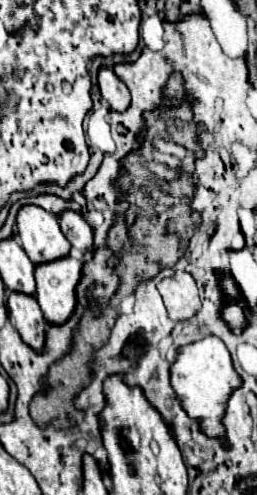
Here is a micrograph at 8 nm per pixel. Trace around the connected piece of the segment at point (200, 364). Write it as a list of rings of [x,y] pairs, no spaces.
[[[206,336],[200,342],[188,344],[178,352],[176,362],[172,364],[172,386],[176,394],[180,396],[184,410],[200,420],[200,428],[208,436],[222,436],[224,428],[220,424],[224,416],[224,400],[228,400],[228,394],[232,388],[240,386],[240,376],[234,372],[230,354],[222,340],[216,336]]]

